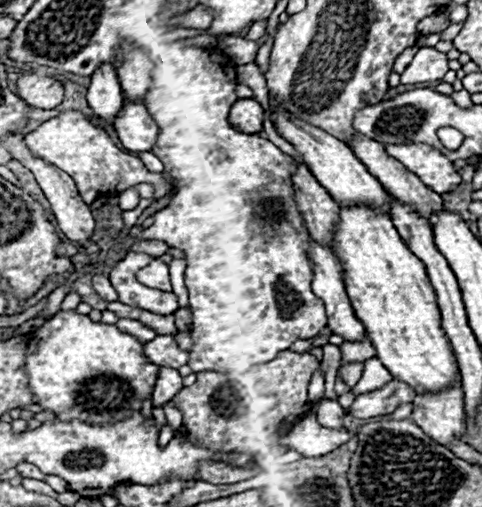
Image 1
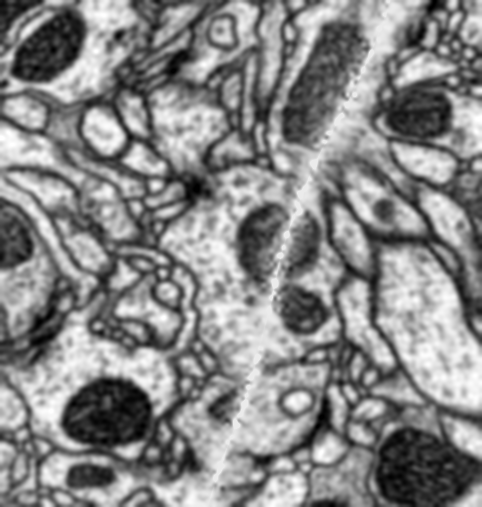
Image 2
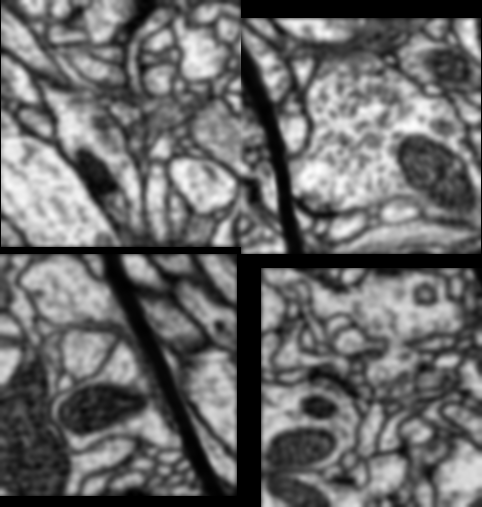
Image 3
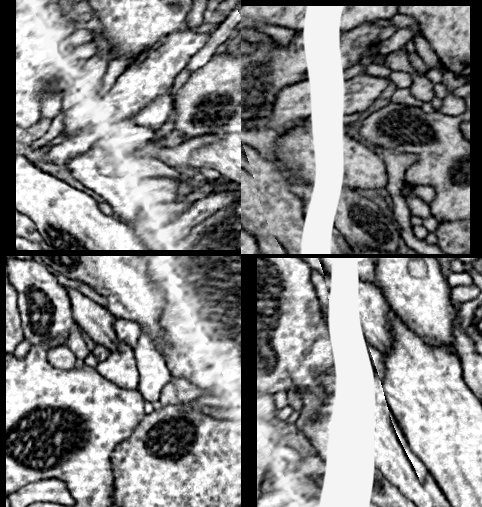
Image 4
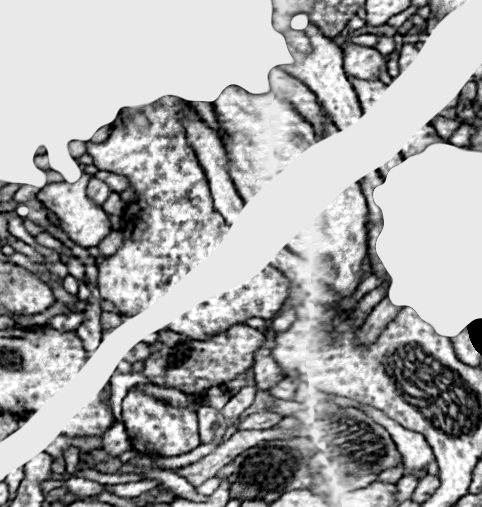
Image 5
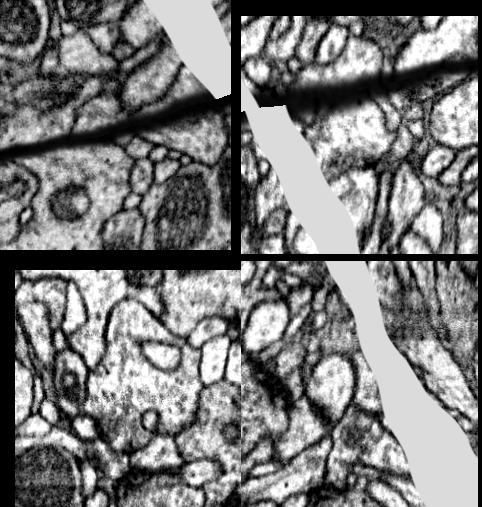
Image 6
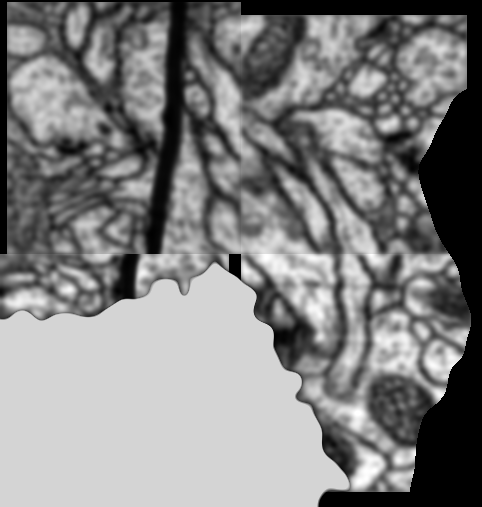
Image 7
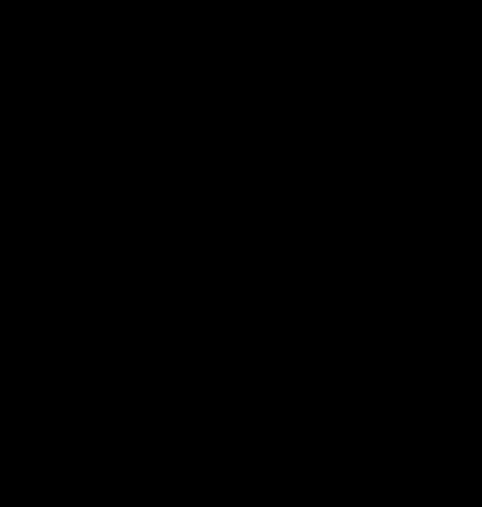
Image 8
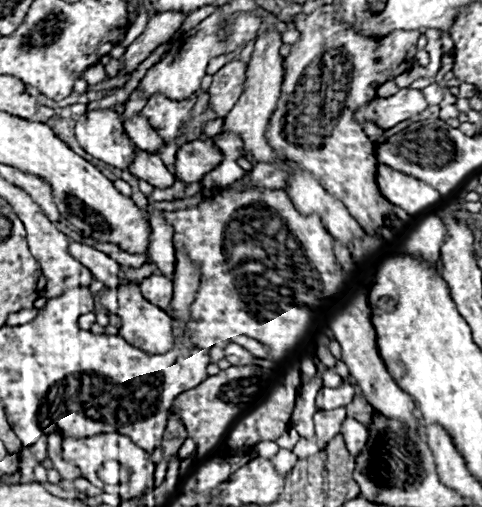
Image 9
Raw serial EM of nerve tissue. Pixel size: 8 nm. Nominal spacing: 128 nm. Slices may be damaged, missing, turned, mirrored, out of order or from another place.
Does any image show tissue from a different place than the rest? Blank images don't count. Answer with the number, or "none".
6

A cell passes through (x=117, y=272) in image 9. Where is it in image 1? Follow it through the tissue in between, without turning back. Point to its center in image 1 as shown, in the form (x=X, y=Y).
(x=74, y=217)

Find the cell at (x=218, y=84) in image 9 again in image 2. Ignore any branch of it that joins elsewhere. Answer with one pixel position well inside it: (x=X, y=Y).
(x=231, y=90)

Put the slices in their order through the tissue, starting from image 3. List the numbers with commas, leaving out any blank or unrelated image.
3, 5, 7, 1, 2, 9, 4

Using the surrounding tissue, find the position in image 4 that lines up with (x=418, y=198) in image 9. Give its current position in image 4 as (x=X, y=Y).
(x=376, y=178)

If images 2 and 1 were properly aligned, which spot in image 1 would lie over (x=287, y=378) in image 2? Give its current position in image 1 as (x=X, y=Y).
(x=263, y=375)

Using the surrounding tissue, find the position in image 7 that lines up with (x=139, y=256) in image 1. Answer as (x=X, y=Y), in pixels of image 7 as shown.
(x=99, y=214)

